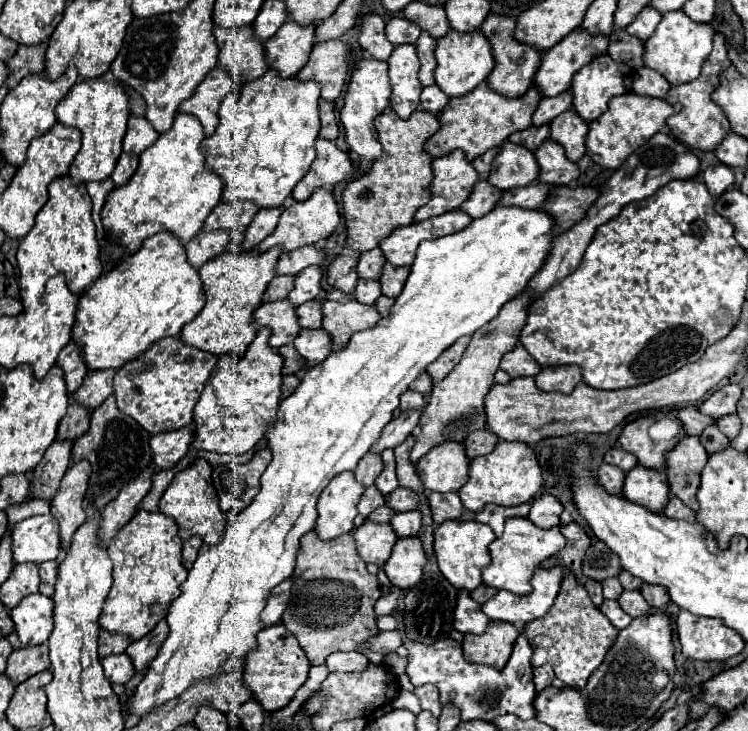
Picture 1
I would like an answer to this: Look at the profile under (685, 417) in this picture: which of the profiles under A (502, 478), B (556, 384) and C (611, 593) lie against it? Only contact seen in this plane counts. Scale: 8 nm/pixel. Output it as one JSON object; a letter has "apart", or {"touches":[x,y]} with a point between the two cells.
{"A":"apart","B":"apart","C":"apart"}

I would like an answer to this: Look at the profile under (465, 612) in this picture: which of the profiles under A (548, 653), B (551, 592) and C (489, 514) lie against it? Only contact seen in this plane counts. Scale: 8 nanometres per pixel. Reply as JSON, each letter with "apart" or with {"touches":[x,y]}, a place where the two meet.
{"A":"apart","B":{"touches":[485,613]},"C":"apart"}

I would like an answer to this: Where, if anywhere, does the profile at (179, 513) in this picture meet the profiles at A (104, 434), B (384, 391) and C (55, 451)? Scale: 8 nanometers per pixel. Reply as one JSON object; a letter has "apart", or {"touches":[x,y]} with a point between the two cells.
{"A":"apart","B":{"touches":[209,544]},"C":"apart"}

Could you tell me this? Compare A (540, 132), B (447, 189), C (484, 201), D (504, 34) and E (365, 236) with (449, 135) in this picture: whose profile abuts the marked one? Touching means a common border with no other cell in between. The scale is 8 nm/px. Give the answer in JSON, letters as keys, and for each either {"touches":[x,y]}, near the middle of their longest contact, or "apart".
{"A":{"touches":[518,131]},"B":{"touches":[452,151]},"C":"apart","D":{"touches":[505,95]},"E":{"touches":[430,137]}}

